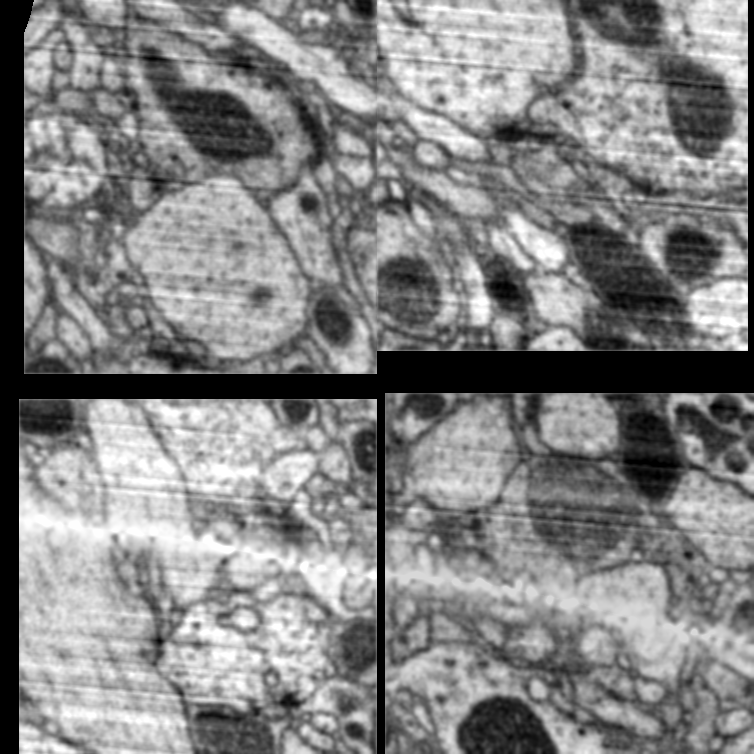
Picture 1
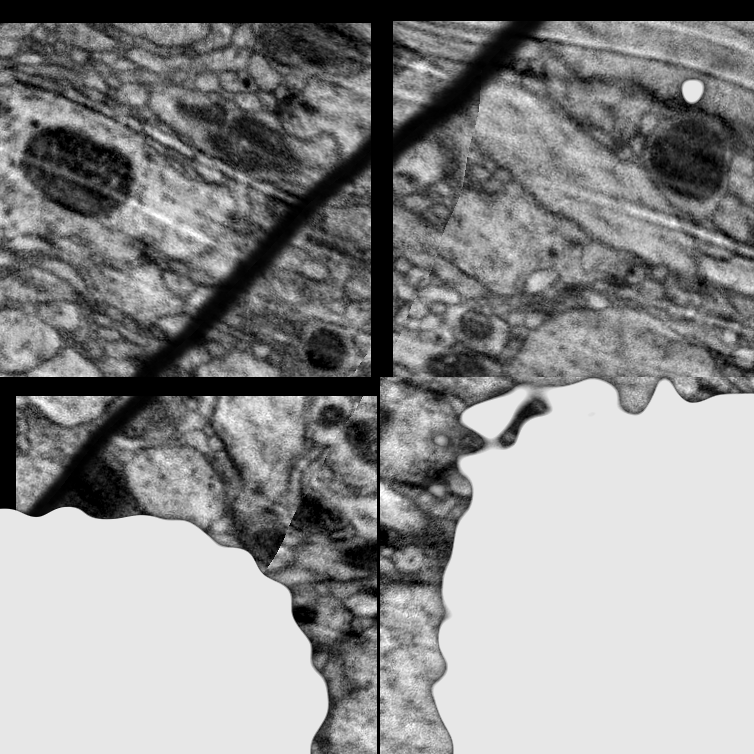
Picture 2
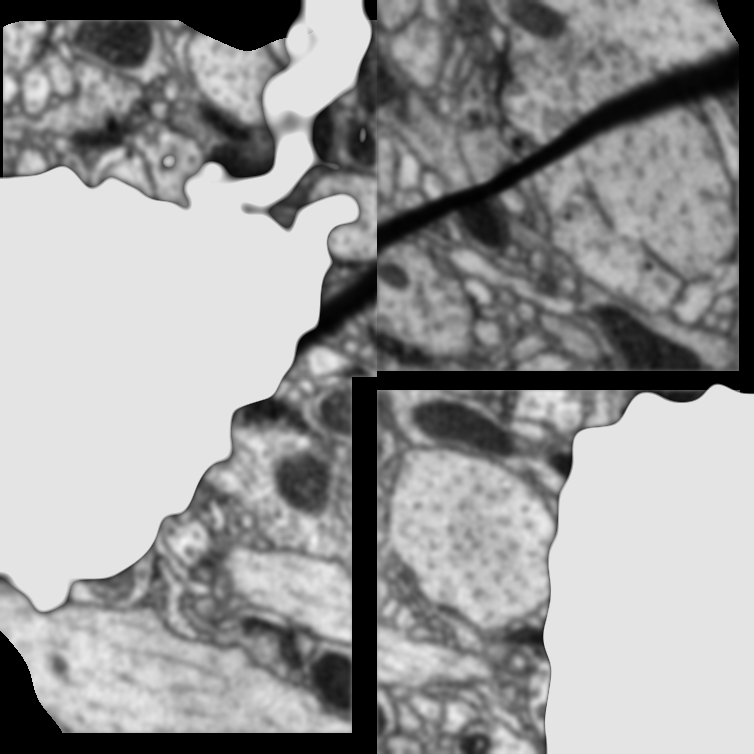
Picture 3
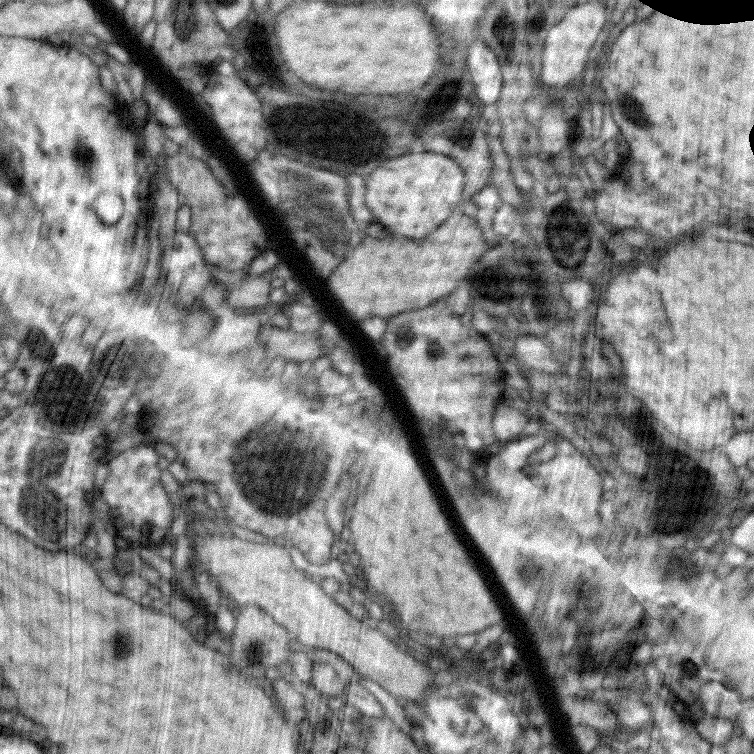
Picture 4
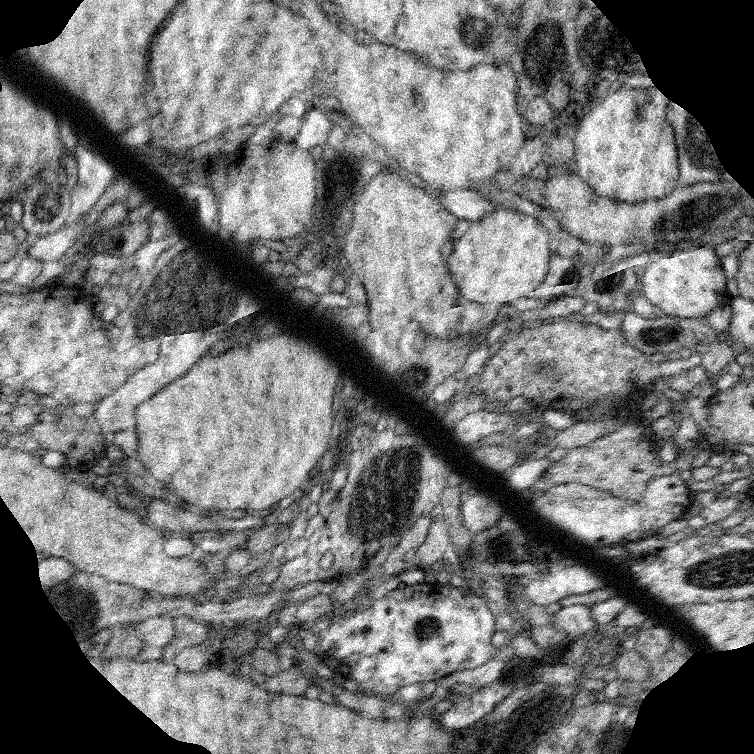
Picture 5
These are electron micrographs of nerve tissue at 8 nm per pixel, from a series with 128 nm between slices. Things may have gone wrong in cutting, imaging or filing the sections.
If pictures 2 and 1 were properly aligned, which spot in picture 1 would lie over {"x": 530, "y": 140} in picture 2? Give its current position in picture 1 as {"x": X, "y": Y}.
{"x": 151, "y": 509}

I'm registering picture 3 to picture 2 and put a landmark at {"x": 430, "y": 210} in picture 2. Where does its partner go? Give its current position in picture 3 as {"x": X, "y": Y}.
{"x": 210, "y": 493}

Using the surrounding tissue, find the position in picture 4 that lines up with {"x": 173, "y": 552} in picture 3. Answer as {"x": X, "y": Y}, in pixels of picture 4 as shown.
{"x": 119, "y": 506}

